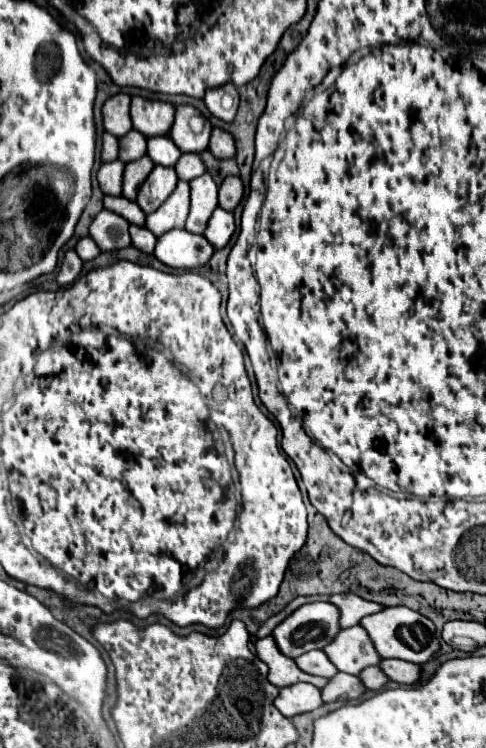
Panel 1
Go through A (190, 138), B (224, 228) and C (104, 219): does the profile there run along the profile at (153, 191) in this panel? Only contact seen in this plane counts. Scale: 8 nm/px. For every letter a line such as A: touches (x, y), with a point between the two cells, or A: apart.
A: apart
B: apart
C: apart

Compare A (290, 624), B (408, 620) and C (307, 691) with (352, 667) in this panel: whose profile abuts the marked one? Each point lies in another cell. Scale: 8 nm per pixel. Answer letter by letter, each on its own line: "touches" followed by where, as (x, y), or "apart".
A: touches (331, 639)
B: touches (370, 640)
C: apart

